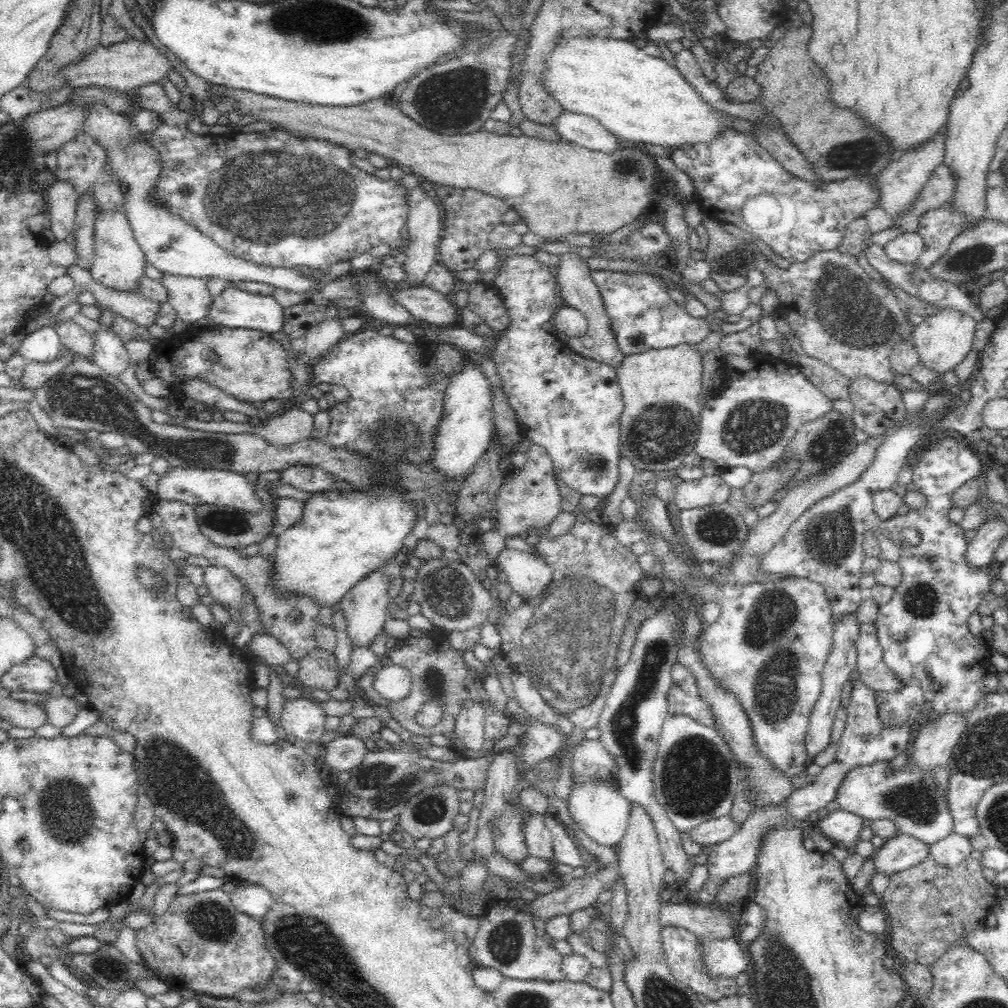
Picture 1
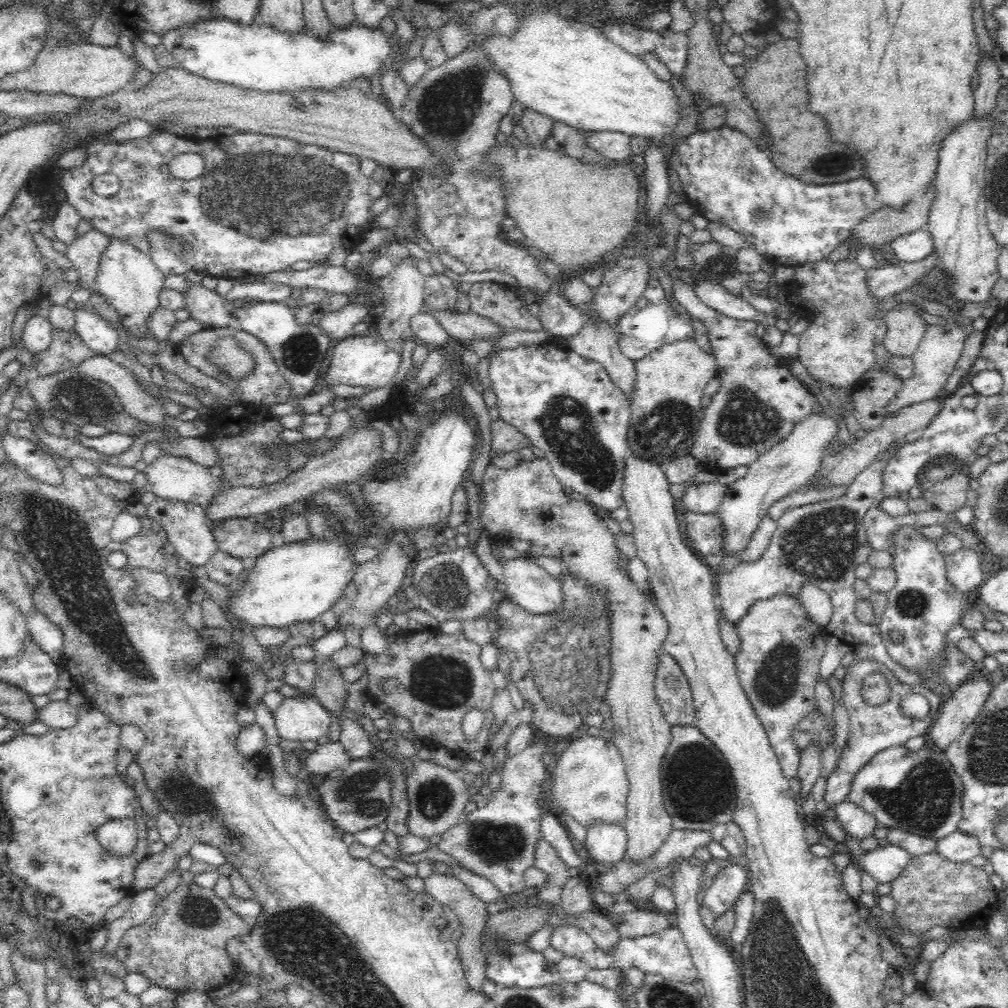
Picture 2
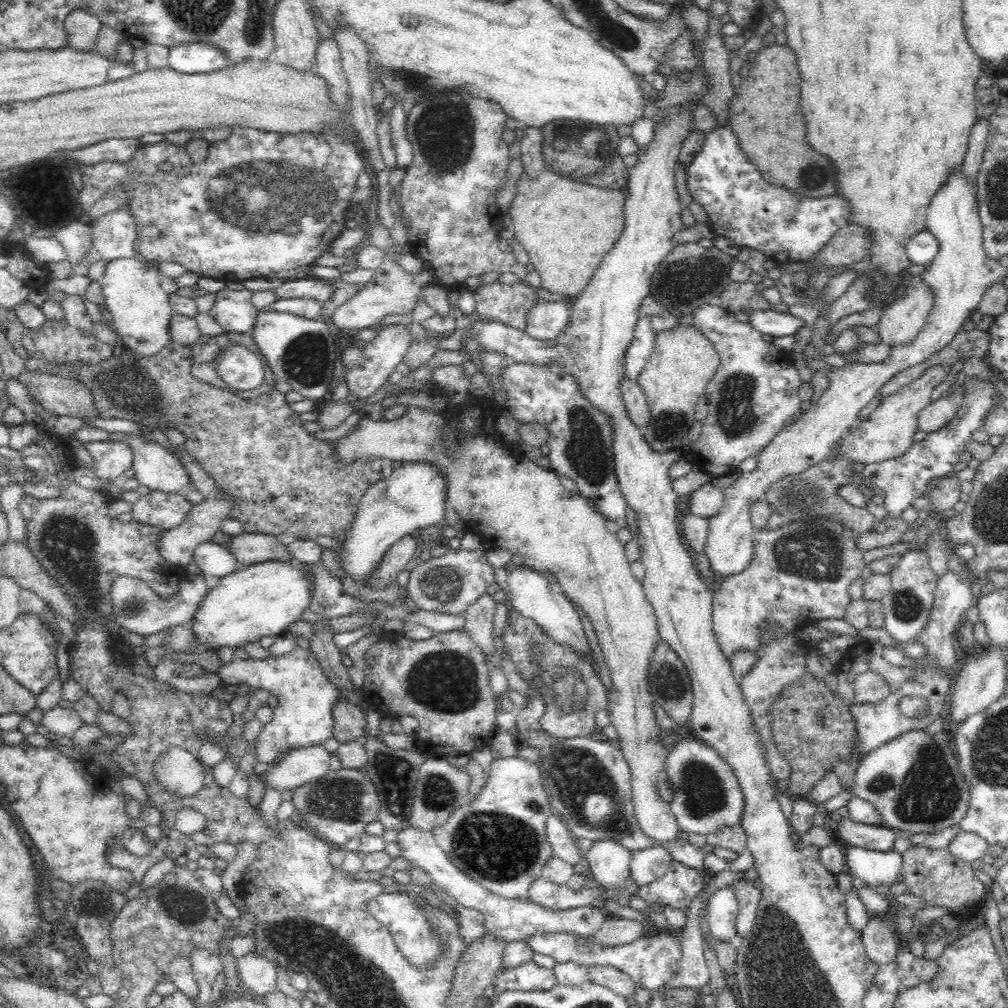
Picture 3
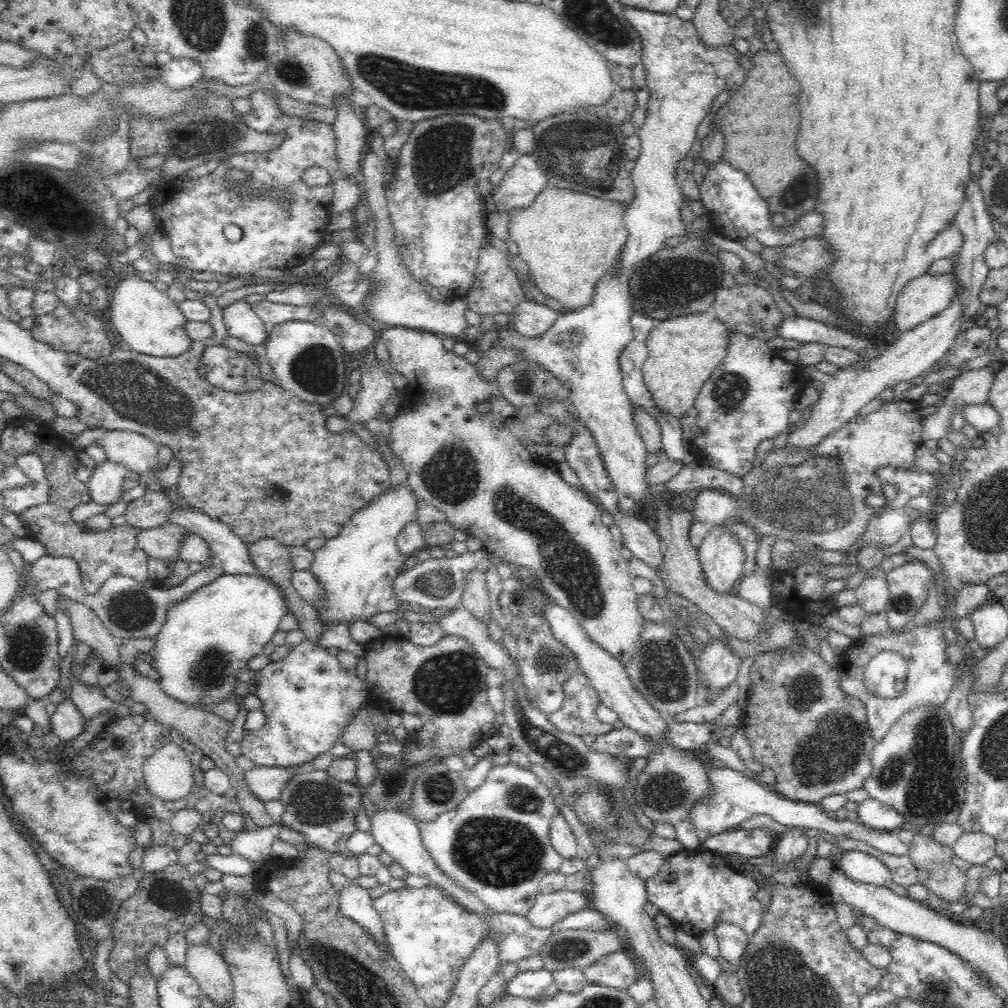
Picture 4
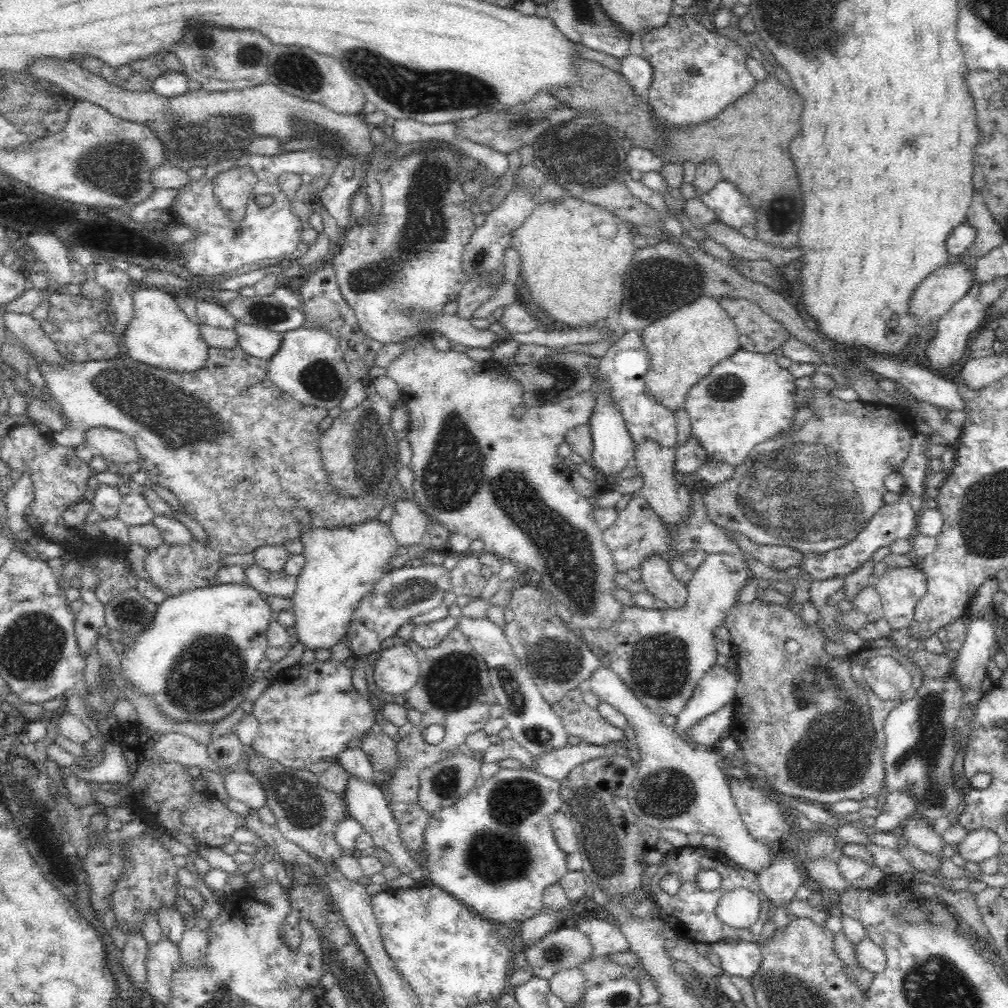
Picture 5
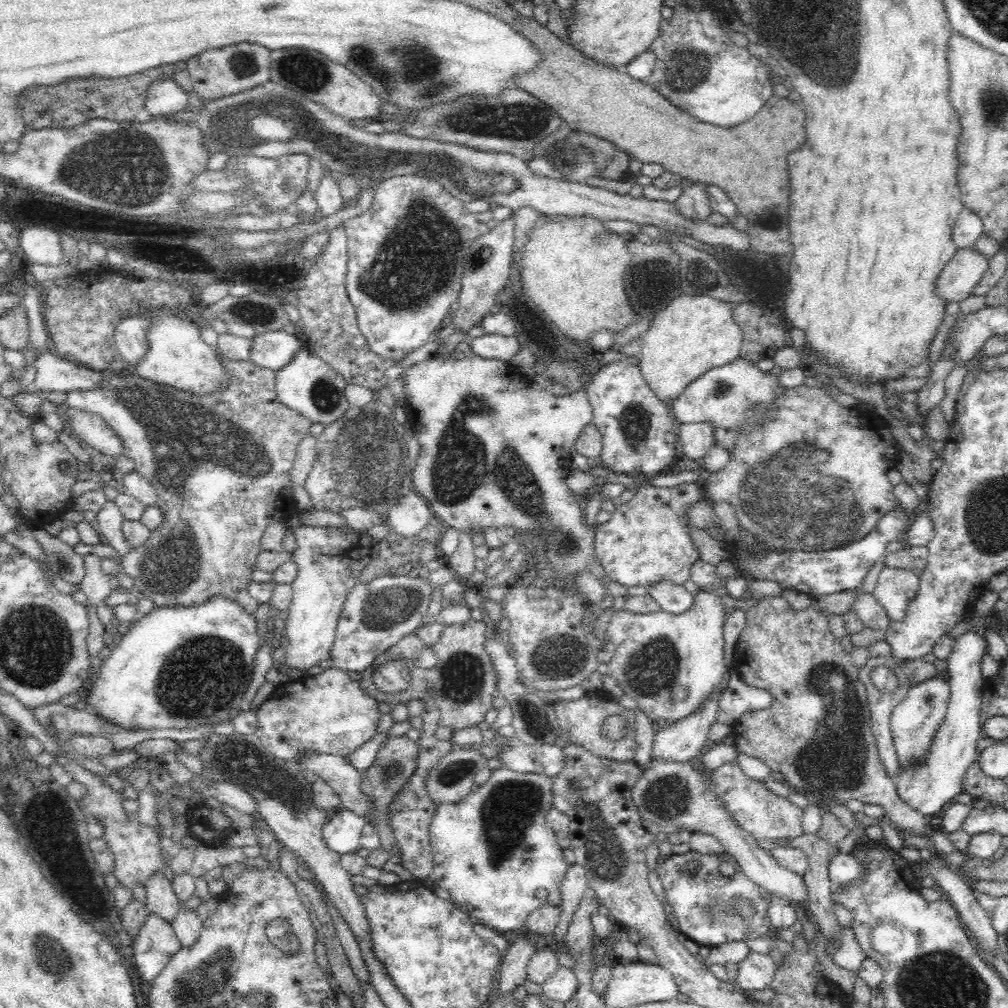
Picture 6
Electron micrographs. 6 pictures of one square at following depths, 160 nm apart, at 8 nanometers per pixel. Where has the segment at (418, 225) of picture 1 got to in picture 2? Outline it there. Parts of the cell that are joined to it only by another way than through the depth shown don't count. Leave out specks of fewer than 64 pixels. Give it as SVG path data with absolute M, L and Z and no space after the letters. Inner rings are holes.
M409 256L401 260L399 264L395 265L394 270L388 276L375 279L375 285L384 294L384 306L386 307L384 314L382 314L382 320L376 324L375 334L390 345L392 344L392 340L404 342L405 340L414 338L414 334L410 331L409 323L412 316L421 313L421 307L424 304L426 276L419 271L418 266L413 264L413 259L417 260L414 256Z

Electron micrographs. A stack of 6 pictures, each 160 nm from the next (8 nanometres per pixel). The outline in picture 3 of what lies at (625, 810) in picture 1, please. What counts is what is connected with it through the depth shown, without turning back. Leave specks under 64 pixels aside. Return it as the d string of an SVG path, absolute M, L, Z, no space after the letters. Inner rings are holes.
M610 838L596 840L585 856L589 880L609 892L609 898L618 904L627 904L639 888L630 875L631 851Z

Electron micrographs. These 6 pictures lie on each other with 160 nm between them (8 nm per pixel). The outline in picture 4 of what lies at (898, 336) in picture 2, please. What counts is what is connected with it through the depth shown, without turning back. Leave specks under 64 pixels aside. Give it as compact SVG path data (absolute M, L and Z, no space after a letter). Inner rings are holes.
M925 273L910 280L898 296L894 320L894 330L904 332L931 320L938 312L951 306L957 286L951 274L930 276Z

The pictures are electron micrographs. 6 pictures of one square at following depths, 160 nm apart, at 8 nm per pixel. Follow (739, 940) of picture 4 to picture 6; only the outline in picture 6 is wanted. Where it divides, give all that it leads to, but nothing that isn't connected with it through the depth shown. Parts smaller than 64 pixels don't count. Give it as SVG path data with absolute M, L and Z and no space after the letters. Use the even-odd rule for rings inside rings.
M749 951L742 962L738 962L738 973L734 986L739 990L764 990L776 972L776 964L767 953Z

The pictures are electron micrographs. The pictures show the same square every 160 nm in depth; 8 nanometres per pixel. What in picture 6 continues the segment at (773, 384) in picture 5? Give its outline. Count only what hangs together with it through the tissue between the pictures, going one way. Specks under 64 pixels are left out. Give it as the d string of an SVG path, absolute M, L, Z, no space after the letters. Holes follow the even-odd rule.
M738 356L736 360L732 360L729 364L712 368L703 376L696 378L696 380L684 389L684 392L680 396L677 396L668 404L676 423L712 423L714 445L723 446L724 449L731 451L736 446L736 441L740 437L745 437L748 433L757 429L757 426L764 419L771 419L769 418L769 414L775 411L777 407L777 404L775 404L777 396L788 389L780 383L780 376L771 374L770 371L763 372L757 365L756 362L750 362Z

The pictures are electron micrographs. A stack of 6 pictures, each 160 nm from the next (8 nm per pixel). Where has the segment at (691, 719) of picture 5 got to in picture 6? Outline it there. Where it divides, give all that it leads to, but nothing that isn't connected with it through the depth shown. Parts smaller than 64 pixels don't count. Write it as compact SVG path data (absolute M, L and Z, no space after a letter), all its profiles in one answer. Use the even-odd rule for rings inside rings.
M716 686L698 711L660 729L655 736L652 759L687 763L699 758L706 750L709 731L717 720L721 692L722 688Z

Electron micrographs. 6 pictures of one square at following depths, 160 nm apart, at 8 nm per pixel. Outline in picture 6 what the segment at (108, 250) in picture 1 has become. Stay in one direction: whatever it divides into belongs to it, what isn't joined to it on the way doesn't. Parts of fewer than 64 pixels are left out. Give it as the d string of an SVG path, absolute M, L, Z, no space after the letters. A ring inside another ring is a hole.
M174 311L160 312L156 317L147 316L151 320L150 328L146 332L146 341L148 341L148 350L146 354L138 360L135 373L144 379L154 383L160 383L174 387L186 393L192 393L196 397L214 393L217 389L227 384L227 373L222 367L220 359L214 352L214 349L204 342L200 335L199 328L196 326L195 319L188 313L175 313Z

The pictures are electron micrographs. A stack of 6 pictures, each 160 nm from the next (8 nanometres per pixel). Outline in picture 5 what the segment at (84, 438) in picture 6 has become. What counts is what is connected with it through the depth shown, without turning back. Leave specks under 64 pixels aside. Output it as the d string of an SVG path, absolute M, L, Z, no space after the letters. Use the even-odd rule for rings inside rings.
M105 426L86 431L85 442L94 452L101 454L118 466L139 462L137 444L128 433Z

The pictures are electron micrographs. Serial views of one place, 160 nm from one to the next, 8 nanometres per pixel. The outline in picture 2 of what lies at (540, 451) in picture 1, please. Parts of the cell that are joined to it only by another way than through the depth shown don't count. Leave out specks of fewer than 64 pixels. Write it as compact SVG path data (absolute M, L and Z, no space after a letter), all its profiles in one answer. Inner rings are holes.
M536 457L533 460L523 460L510 469L500 469L490 462L485 468L482 478L484 494L480 501L480 520L484 529L491 534L495 541L527 541L531 544L527 556L554 556L561 561L562 566L574 576L585 580L599 592L605 594L609 610L611 610L611 645L610 662L612 663L611 677L607 686L605 700L612 709L614 737L611 742L618 748L624 759L625 772L629 781L627 795L626 818L623 828L627 834L626 853L623 857L627 862L642 864L648 858L654 858L662 848L662 843L673 831L670 813L664 808L661 792L661 763L671 740L670 725L663 716L661 706L657 704L654 692L655 672L659 658L656 657L666 640L669 624L662 611L655 605L651 597L638 589L633 580L620 569L618 563L618 547L603 520L597 518L597 509L587 500L580 501L566 497L564 486L554 476L551 464L546 457Z

